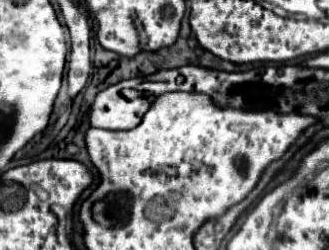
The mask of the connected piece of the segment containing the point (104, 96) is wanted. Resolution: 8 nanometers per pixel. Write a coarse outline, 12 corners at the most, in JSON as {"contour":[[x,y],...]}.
{"contour":[[121,87],[103,89],[89,123],[125,131],[139,125],[149,103],[125,99]]}

